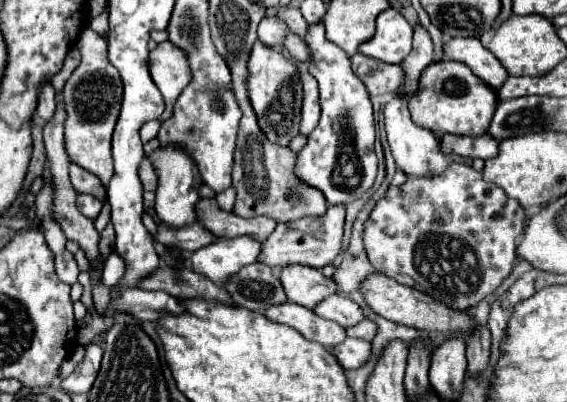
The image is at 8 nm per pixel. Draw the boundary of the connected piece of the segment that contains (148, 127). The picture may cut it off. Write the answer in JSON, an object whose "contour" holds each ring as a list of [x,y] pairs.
{"contour":[[[151,120],[151,122],[147,122],[143,128],[141,128],[141,140],[143,142],[149,142],[149,140],[153,140],[155,136],[157,136],[157,132],[159,132],[159,120]]]}

